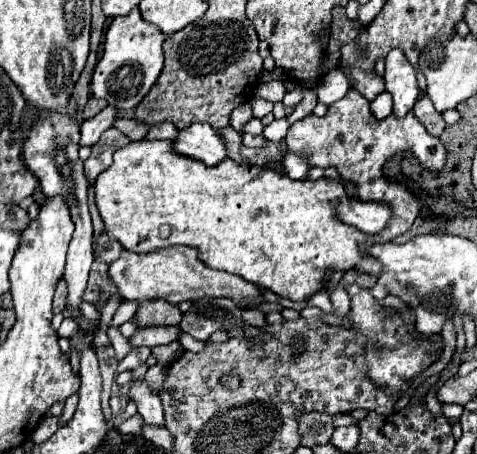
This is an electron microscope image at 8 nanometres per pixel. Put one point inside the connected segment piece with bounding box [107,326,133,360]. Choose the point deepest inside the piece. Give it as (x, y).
(122, 346)

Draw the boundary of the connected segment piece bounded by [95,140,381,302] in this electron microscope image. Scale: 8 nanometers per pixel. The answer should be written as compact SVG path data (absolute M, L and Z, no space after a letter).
M171 140L129 142L115 152L115 162L95 180L95 204L103 218L105 232L125 250L151 252L175 244L193 246L207 266L239 274L251 284L299 302L323 286L325 270L359 268L367 274L381 274L381 264L375 258L367 252L367 258L359 254L357 244L367 236L339 222L331 212L331 200L335 202L343 196L347 194L339 178L291 180L259 166L239 166L231 158L217 164L217 168L207 168L201 160L175 156L175 152L171 152Z

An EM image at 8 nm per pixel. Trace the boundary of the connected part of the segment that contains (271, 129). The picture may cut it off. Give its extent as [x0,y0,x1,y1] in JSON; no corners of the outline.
[263,118,289,142]

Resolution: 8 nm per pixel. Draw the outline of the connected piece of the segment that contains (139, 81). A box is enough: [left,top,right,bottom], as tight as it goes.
[91,8,165,108]

